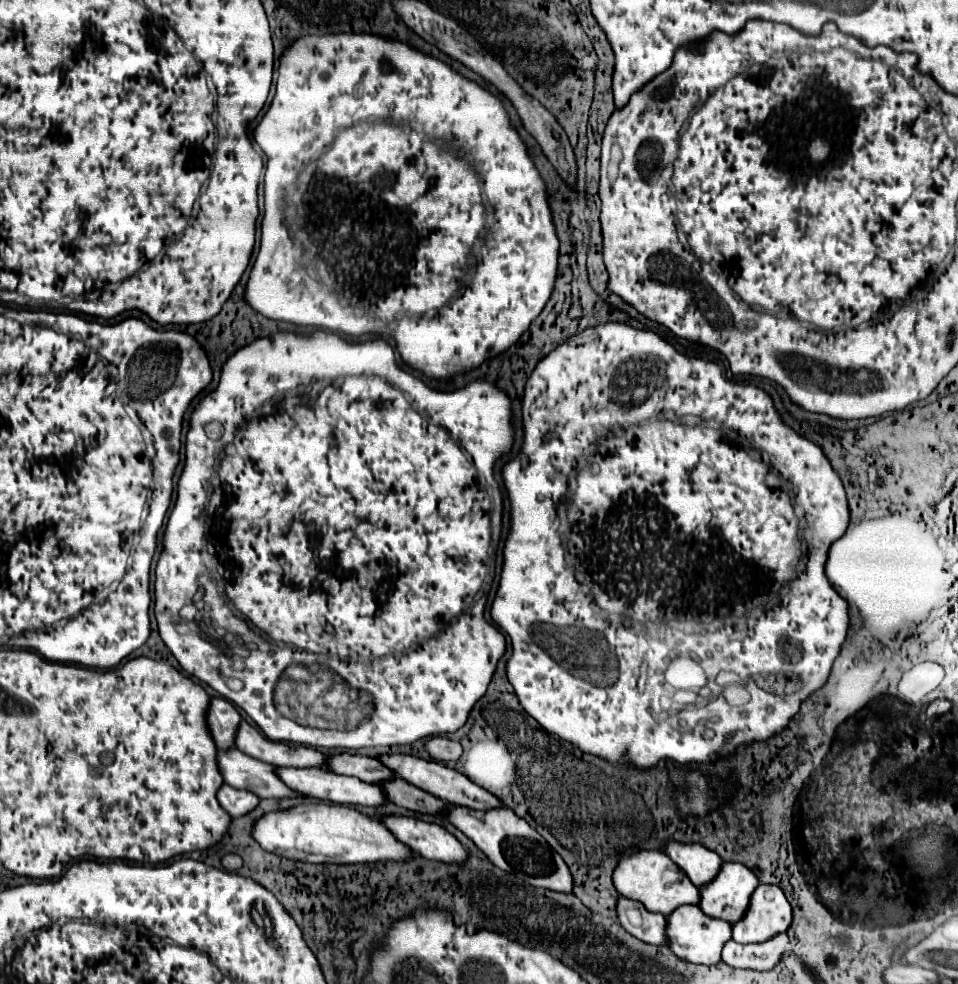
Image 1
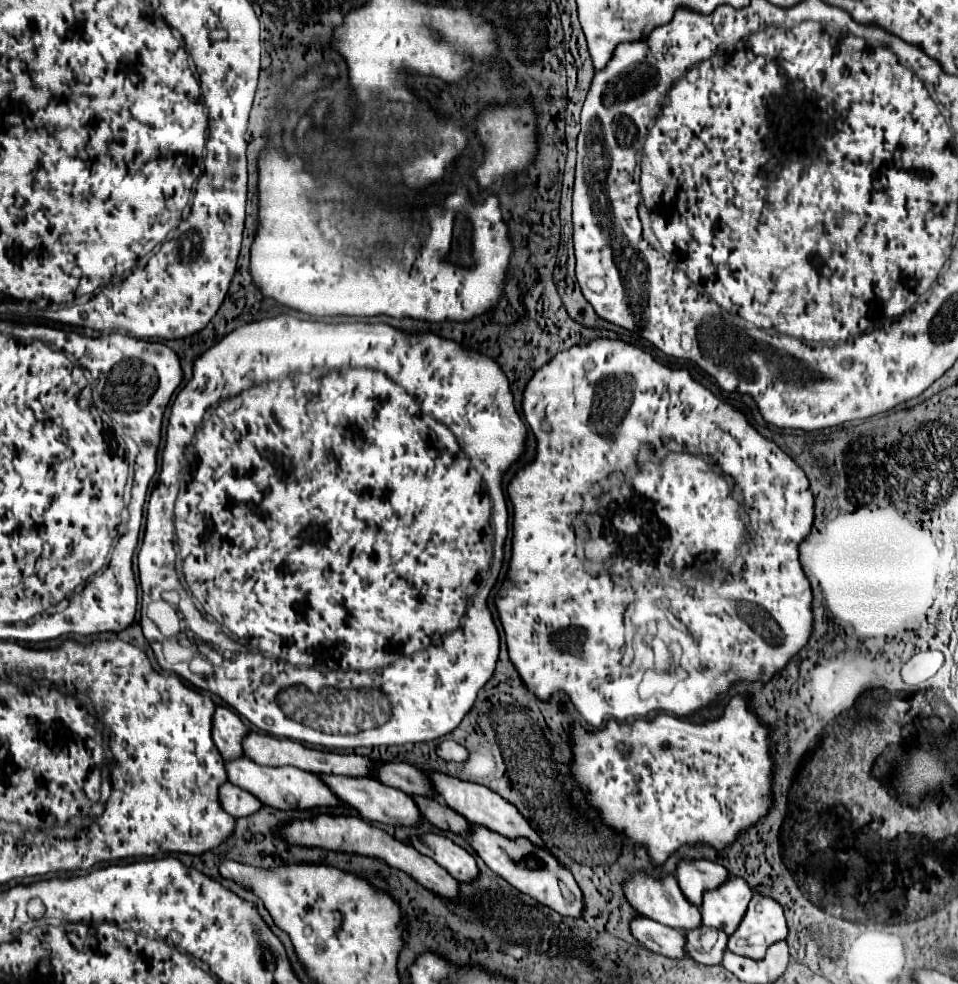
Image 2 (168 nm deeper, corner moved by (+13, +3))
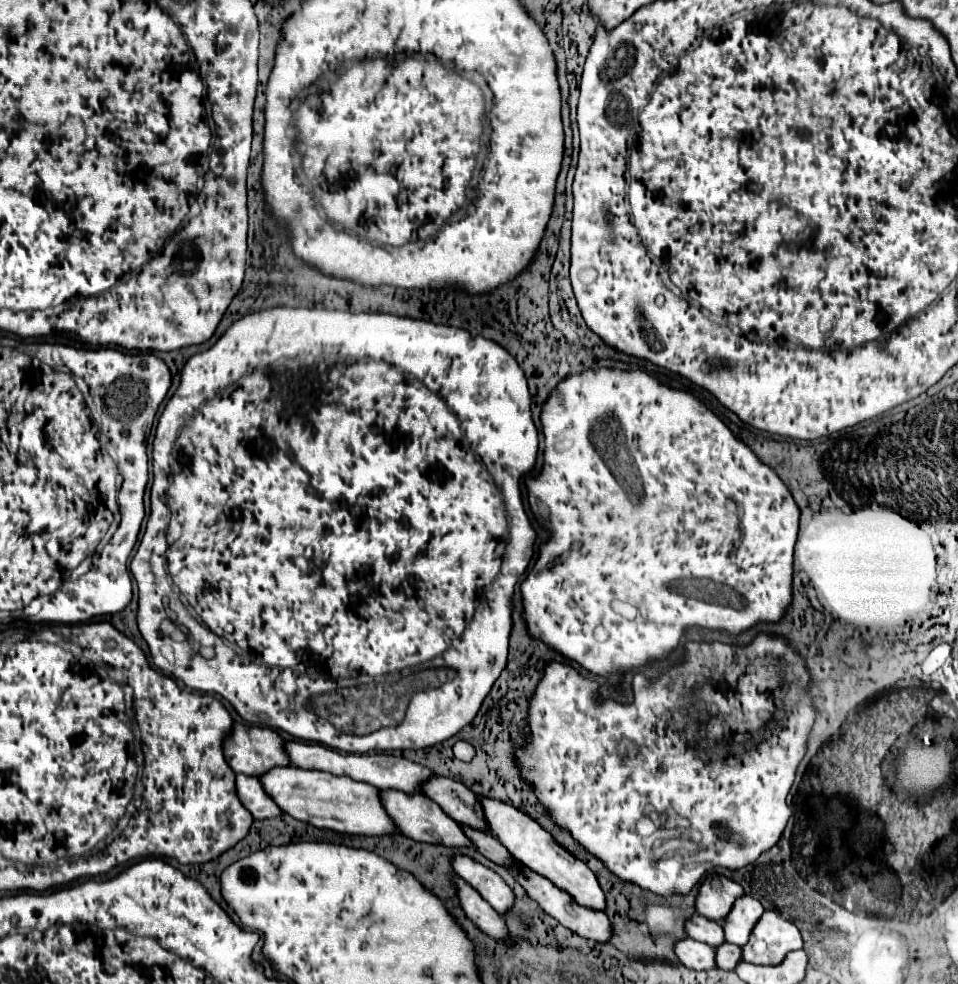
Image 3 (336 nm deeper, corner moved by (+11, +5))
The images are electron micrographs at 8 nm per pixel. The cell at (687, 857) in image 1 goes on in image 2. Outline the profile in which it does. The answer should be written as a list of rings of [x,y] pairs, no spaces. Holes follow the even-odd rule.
[[[681,861],[677,867],[677,881],[687,897],[687,901],[695,907],[701,907],[703,893],[721,887],[727,881],[729,873],[723,865],[713,861]]]

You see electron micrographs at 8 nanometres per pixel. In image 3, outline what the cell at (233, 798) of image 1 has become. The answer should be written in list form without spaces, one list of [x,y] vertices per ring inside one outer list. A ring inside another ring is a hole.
[[[237,775],[235,781],[237,797],[243,803],[243,807],[253,815],[253,819],[269,819],[281,815],[281,809],[275,805],[275,801],[263,791],[257,777],[249,775]]]

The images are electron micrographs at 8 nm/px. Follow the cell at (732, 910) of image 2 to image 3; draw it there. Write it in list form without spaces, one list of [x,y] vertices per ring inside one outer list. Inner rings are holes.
[[[743,895],[741,899],[737,899],[737,903],[733,903],[733,911],[729,911],[729,917],[721,921],[721,927],[725,931],[725,941],[743,947],[749,939],[753,925],[759,921],[761,913],[763,913],[763,907],[757,899],[749,895]]]

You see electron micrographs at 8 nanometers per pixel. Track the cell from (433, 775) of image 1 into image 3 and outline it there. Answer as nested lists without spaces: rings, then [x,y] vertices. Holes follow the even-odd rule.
[[[479,795],[479,799],[481,799],[483,813],[485,813],[485,821],[489,821],[489,831],[501,841],[503,847],[507,847],[507,851],[517,861],[525,863],[535,873],[551,879],[559,889],[567,891],[577,903],[581,903],[585,907],[593,907],[593,909],[605,909],[605,895],[603,895],[593,871],[581,859],[577,859],[567,849],[563,849],[551,837],[549,831],[545,831],[527,813],[523,813],[521,809],[517,809],[509,803],[501,803],[501,801],[495,801],[489,797],[481,797],[481,795]]]

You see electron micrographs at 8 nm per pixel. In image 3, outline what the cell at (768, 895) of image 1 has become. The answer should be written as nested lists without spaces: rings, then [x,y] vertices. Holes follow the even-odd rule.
[[[765,911],[761,915],[761,919],[757,921],[757,925],[753,927],[749,943],[743,947],[743,961],[755,963],[755,965],[777,965],[785,959],[785,955],[789,951],[795,951],[795,949],[801,949],[801,947],[803,947],[803,941],[801,941],[799,929],[791,921],[779,917],[777,913]]]

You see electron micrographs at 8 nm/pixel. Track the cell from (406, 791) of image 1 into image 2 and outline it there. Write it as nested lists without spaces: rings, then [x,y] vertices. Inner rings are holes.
[[[415,797],[415,803],[419,805],[423,817],[433,823],[435,827],[443,829],[443,831],[451,831],[457,833],[461,837],[469,837],[471,835],[471,825],[465,817],[461,817],[459,813],[455,813],[451,807],[447,807],[445,803],[437,801],[437,799],[429,799],[429,797]]]

